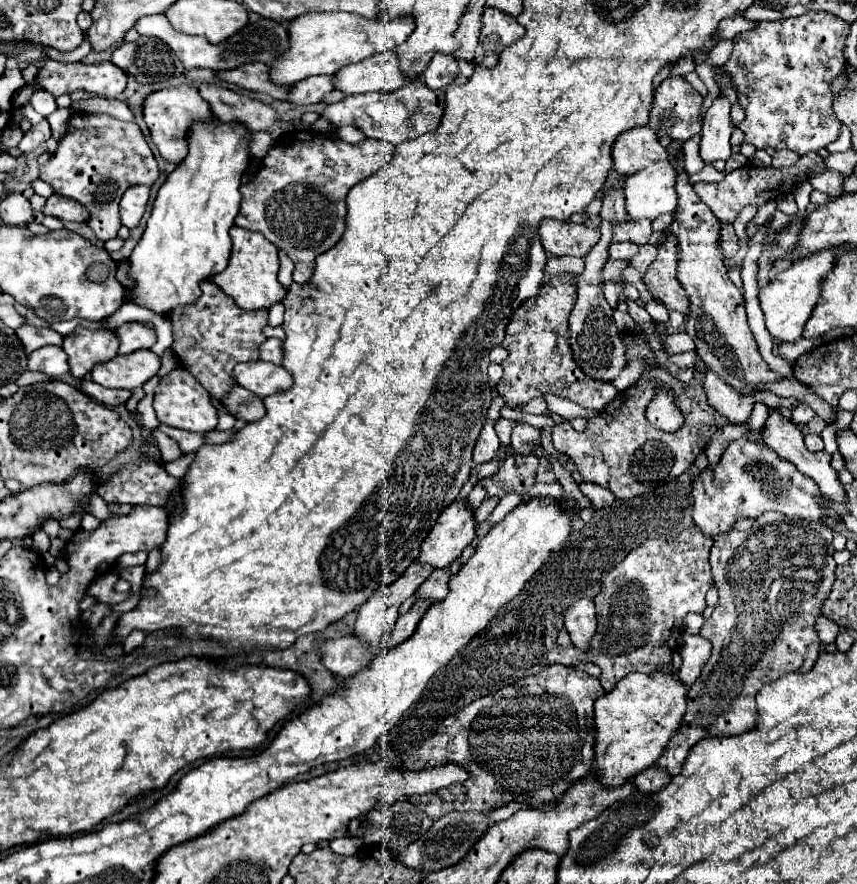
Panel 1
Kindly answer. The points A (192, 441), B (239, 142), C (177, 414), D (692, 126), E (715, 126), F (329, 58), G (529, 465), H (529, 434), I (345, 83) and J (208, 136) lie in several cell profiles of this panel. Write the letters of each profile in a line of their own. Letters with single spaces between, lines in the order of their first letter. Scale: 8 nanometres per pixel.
A
B J
C
D
E
F
G
H
I

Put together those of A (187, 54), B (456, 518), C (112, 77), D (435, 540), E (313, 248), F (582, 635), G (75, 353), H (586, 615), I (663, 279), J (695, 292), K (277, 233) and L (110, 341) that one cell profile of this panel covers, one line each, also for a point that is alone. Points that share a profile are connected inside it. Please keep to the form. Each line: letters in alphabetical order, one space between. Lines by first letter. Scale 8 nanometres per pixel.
A
B D
C
E K
F H
G L
I
J

